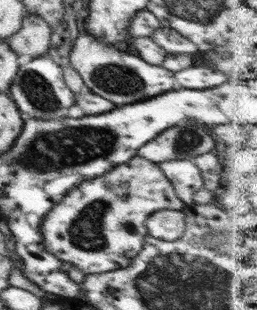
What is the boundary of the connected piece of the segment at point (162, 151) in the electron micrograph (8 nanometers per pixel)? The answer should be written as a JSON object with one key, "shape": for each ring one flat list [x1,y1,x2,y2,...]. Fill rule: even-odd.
{"shape":[[188,119,182,121,178,127,162,131,158,137,146,143,146,147,140,147,137,156,158,164,172,159,190,159,208,153,214,147,216,143,206,131,206,125]]}

